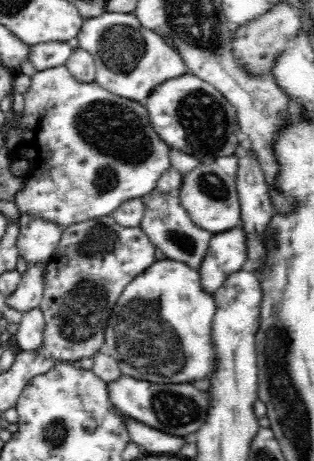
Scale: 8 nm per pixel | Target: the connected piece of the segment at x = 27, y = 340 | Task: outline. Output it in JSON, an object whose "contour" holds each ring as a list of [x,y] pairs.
{"contour":[[[40,307],[32,308],[23,315],[17,333],[17,345],[23,352],[36,352],[44,344],[45,319]]]}

